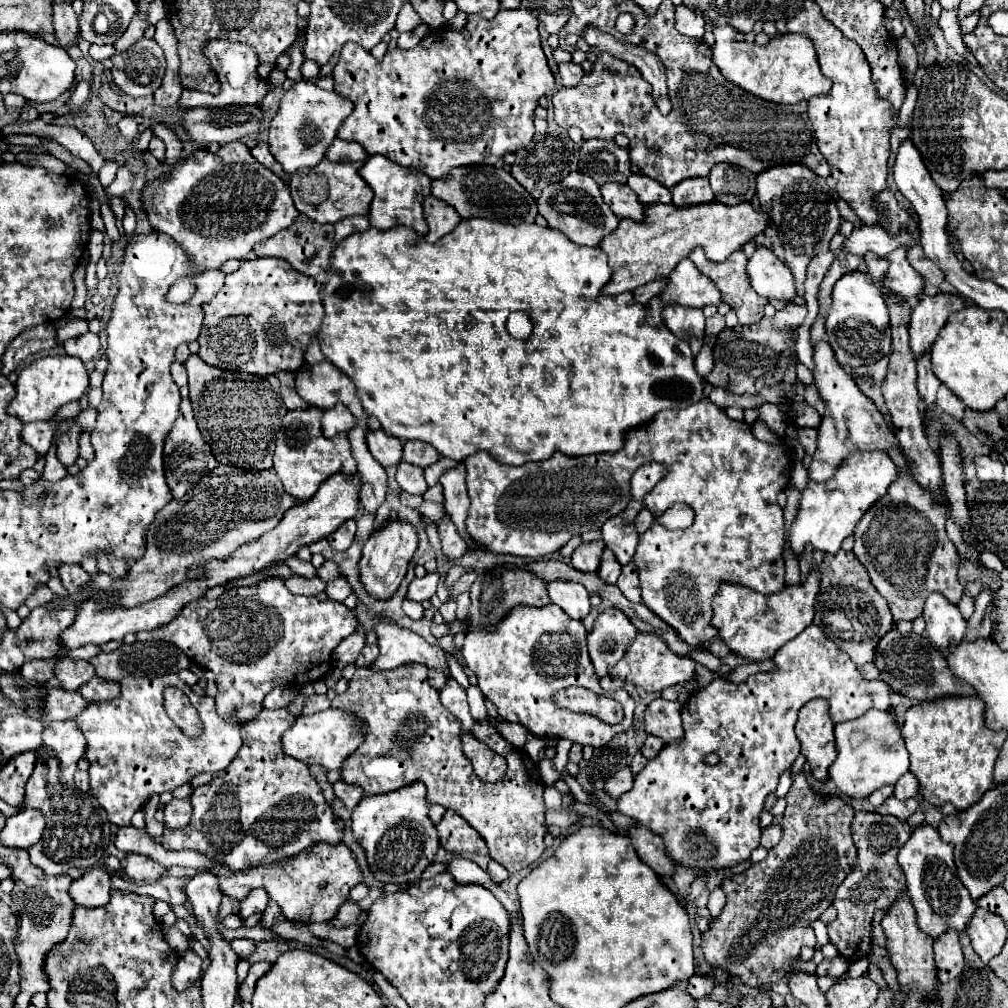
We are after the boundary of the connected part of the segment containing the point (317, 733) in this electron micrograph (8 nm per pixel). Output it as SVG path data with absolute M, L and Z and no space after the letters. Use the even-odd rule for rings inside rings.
M329 708L311 716L297 716L295 724L283 734L283 752L305 764L319 764L327 770L339 770L343 768L345 760L361 746L363 740L365 726L357 724L357 716L349 714L349 710Z

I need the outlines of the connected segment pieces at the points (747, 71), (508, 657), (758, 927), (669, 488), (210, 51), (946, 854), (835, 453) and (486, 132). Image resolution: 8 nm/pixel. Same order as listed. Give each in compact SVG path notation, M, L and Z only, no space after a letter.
M731 26L713 28L713 34L713 62L725 78L735 82L749 94L771 102L797 104L799 100L809 100L811 96L825 94L829 90L829 80L821 74L817 66L813 44L803 34L777 34L765 46L747 40L735 40L735 30Z
M547 604L545 608L519 606L517 610L513 610L513 614L509 614L509 618L505 618L505 622L501 622L501 626L497 626L497 630L471 630L471 632L467 632L461 654L467 662L467 666L475 672L477 686L481 688L483 696L495 704L501 718L505 718L509 722L519 722L525 728L529 728L531 734L537 734L541 738L563 738L563 740L571 740L571 742L581 744L581 746L589 744L593 748L599 748L599 746L607 744L613 736L617 736L619 732L625 732L631 726L635 702L625 690L617 690L615 700L623 706L623 712L625 712L625 718L619 724L607 724L593 714L569 712L565 708L559 708L553 702L553 696L559 690L565 690L569 686L583 686L583 688L593 690L595 694L603 694L603 690L599 692L599 678L595 676L593 664L591 664L589 654L587 654L585 636L587 636L587 630L581 624L581 620L569 618L559 606L553 606L553 604Z
M801 770L791 790L787 792L787 808L781 818L783 838L781 842L769 852L763 862L749 866L745 872L725 878L721 882L721 890L727 896L727 902L717 918L711 920L709 930L703 934L703 952L711 966L725 968L731 976L739 976L747 986L763 986L773 984L787 978L793 972L795 960L803 946L817 946L813 934L813 920L817 920L827 906L835 898L837 886L845 880L849 870L857 864L857 848L851 838L851 820L853 820L853 806L847 804L843 798L835 794L819 794L815 788L807 784L805 770Z
M703 398L683 410L659 412L645 426L631 428L625 434L623 448L617 452L573 458L555 452L543 462L527 462L525 466L505 466L487 452L477 452L465 458L465 482L467 494L471 498L469 516L465 520L467 532L479 548L495 554L539 558L557 552L569 542L569 538L601 528L609 516L619 514L627 506L629 480L633 472L647 462L663 464L665 476L645 496L645 508L649 508L655 516L661 516L671 504L685 502L695 510L695 522L687 530L667 530L665 526L655 522L639 538L633 562L639 570L643 604L659 618L663 618L669 626L673 626L683 642L713 642L717 636L717 628L713 628L711 624L711 598L715 596L721 580L743 584L761 594L773 594L785 584L785 530L783 510L777 504L777 494L787 486L791 478L793 452L781 436L777 436L775 442L757 440L747 422L727 418L725 412L709 398Z
M213 40L205 44L205 56L211 60L213 70L219 74L221 80L221 94L183 94L181 104L191 106L205 106L205 104L261 104L265 94L271 90L265 80L257 78L257 54L251 46L245 46L241 42L229 42L229 40Z
M931 824L917 826L905 846L899 850L899 862L907 878L907 890L917 910L921 930L933 938L949 930L965 930L977 906L957 876L953 846L941 840L937 828L933 828Z
M819 342L813 348L813 360L815 360L815 386L825 402L825 416L819 426L819 438L817 438L817 450L813 454L813 462L809 466L809 478L813 482L827 482L835 476L841 462L855 454L855 452L871 452L881 450L889 452L893 446L899 448L895 434L889 430L883 414L877 410L875 402L869 400L855 380L839 366L835 360L835 354L827 342Z
M521 8L501 10L493 20L469 14L463 30L447 26L431 30L417 46L409 50L395 48L387 52L383 60L375 60L367 50L361 50L361 46L353 46L353 42L345 44L333 68L333 80L335 92L349 98L355 108L339 126L337 136L355 140L363 144L369 154L383 154L431 178L445 178L457 166L497 164L507 152L517 152L531 142L539 98L555 88L537 24L537 18Z

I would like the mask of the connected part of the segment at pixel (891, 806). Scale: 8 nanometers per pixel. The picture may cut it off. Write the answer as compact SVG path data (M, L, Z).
M891 796L877 808L877 812L879 814L891 814L891 816L897 816L897 818L905 820L905 818L909 818L915 812L915 808L917 808L917 800L915 798L909 798L907 804L905 804L905 800L897 800L895 796Z

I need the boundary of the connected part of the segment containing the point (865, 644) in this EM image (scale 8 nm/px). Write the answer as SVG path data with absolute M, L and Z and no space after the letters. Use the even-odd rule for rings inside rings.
M809 550L799 560L801 576L809 572L811 566L821 570L821 588L815 602L815 620L813 624L819 626L837 646L847 652L857 666L873 660L873 646L877 646L877 638L887 634L893 626L893 618L889 614L885 598L875 590L869 580L865 566L857 560L853 552L839 550L837 554L825 554L819 550Z

